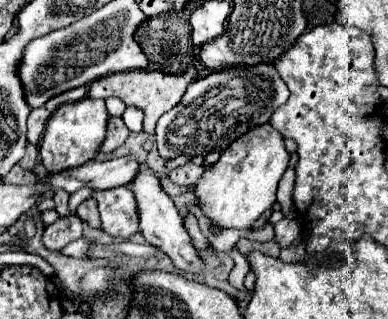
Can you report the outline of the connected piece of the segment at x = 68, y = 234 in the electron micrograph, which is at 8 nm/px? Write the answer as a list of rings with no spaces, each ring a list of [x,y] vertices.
[[[75,214],[57,218],[53,224],[49,224],[43,232],[43,244],[49,250],[61,250],[69,242],[77,240],[83,236],[83,220],[77,218]]]

